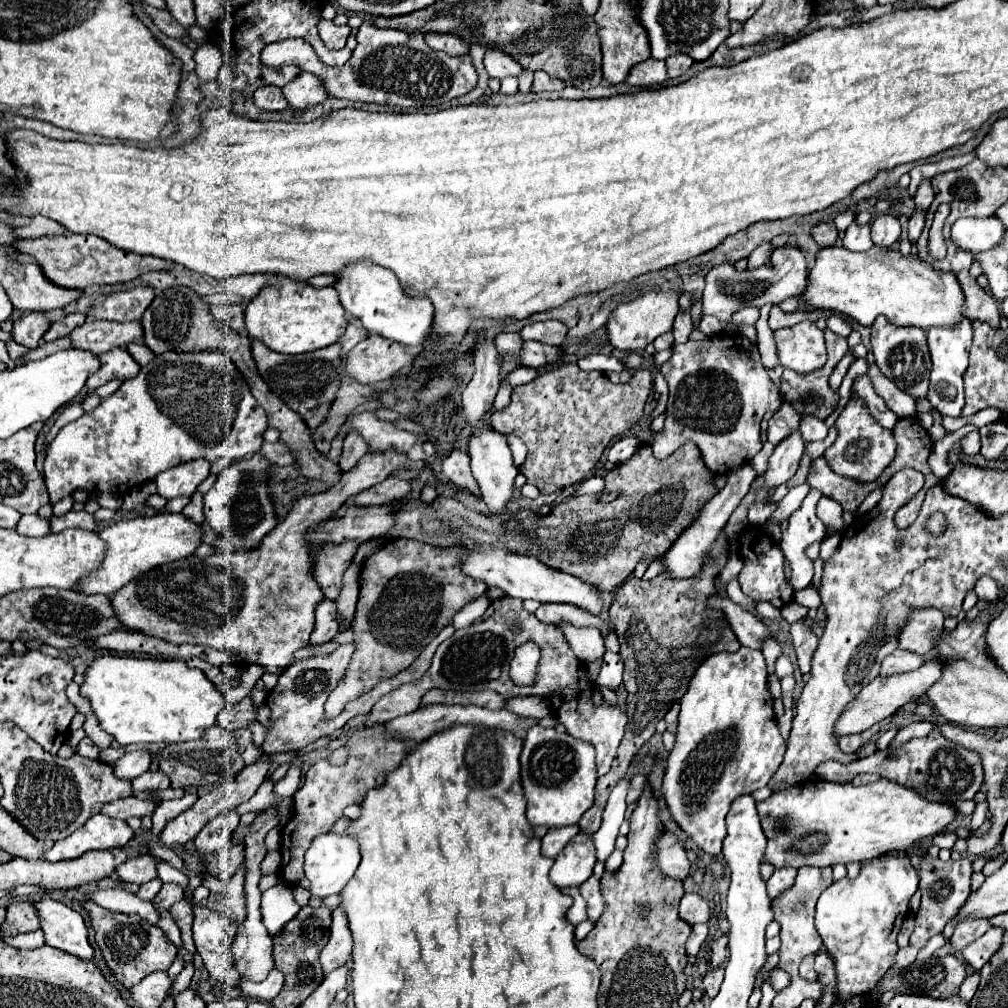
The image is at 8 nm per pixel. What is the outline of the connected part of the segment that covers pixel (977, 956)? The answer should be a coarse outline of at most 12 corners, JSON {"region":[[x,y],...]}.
{"region":[[989,928],[963,948],[965,962],[981,970],[1001,948],[1003,928]]}

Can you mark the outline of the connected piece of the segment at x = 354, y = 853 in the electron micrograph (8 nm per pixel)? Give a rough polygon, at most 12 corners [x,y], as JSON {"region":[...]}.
{"region":[[315,836],[305,854],[309,892],[339,894],[361,854],[357,838]]}

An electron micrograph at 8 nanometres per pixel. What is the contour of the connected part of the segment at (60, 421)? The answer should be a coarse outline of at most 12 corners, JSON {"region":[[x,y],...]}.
{"region":[[81,402],[67,406],[55,420],[51,432],[47,434],[45,446],[53,440],[67,422],[77,420],[83,414]]}

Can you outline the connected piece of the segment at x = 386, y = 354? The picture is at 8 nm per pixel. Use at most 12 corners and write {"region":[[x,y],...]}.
{"region":[[377,334],[347,354],[347,374],[361,384],[393,378],[413,358]]}

